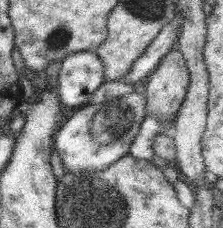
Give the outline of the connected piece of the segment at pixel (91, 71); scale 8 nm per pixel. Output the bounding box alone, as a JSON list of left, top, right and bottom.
[57,50,105,111]

